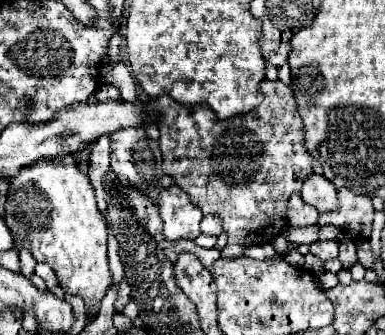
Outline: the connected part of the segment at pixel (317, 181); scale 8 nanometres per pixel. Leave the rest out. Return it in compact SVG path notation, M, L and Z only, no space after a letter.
M311 173L299 191L299 195L313 205L317 211L333 211L337 207L337 197L335 197L335 187L325 175Z

